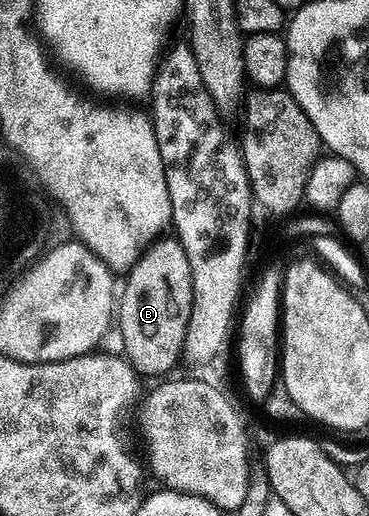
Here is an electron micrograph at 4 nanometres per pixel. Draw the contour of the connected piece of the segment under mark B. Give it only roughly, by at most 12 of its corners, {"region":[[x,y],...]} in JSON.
{"region":[[179,238],[143,247],[118,294],[123,357],[171,375],[194,300]]}

